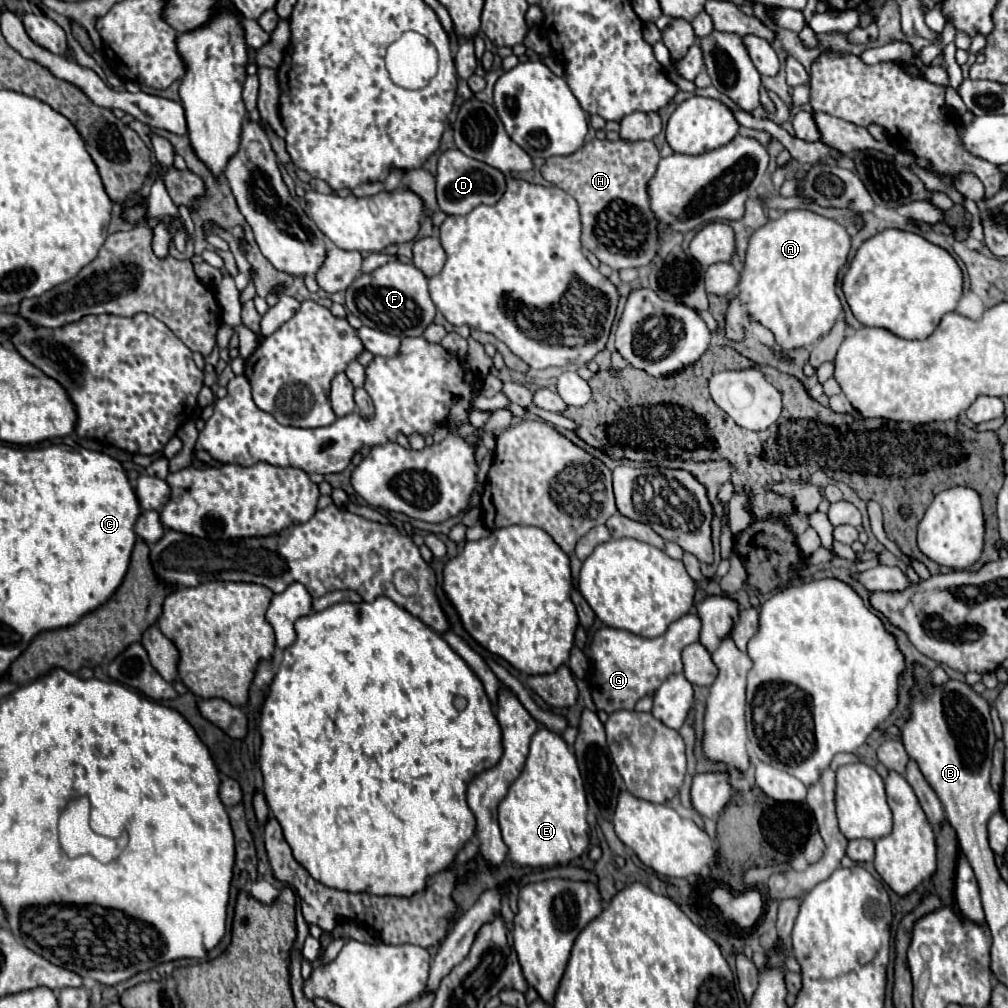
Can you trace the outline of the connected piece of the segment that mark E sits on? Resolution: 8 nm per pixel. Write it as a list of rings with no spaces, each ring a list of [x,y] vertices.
[[[541,728],[531,738],[525,768],[499,804],[499,826],[515,868],[567,864],[587,850],[589,824],[585,788],[577,760],[559,734]]]

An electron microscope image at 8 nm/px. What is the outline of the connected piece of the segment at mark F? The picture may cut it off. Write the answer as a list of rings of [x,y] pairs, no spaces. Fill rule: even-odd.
[[[387,262],[371,274],[361,274],[347,288],[347,310],[355,314],[365,326],[393,334],[393,336],[423,336],[425,328],[433,322],[437,308],[427,290],[427,276],[413,264]]]

